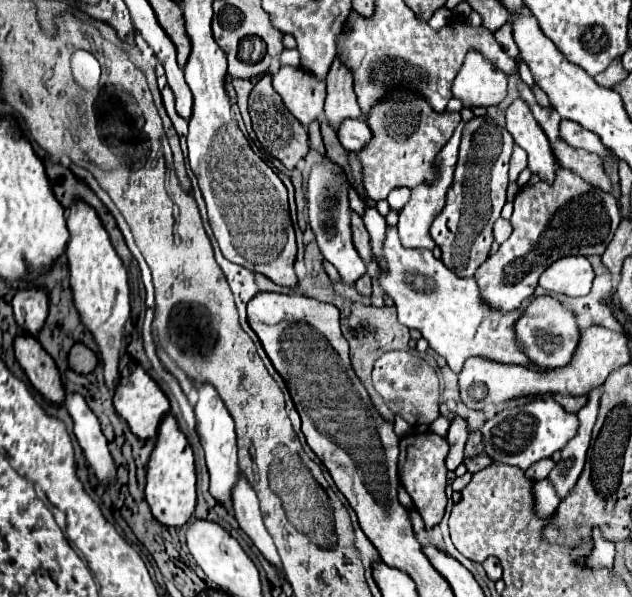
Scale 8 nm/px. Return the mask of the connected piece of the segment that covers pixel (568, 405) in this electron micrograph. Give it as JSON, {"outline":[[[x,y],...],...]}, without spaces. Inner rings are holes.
{"outline":[[[552,395],[566,411],[580,411],[587,402],[587,396],[570,397],[570,395]]]}

